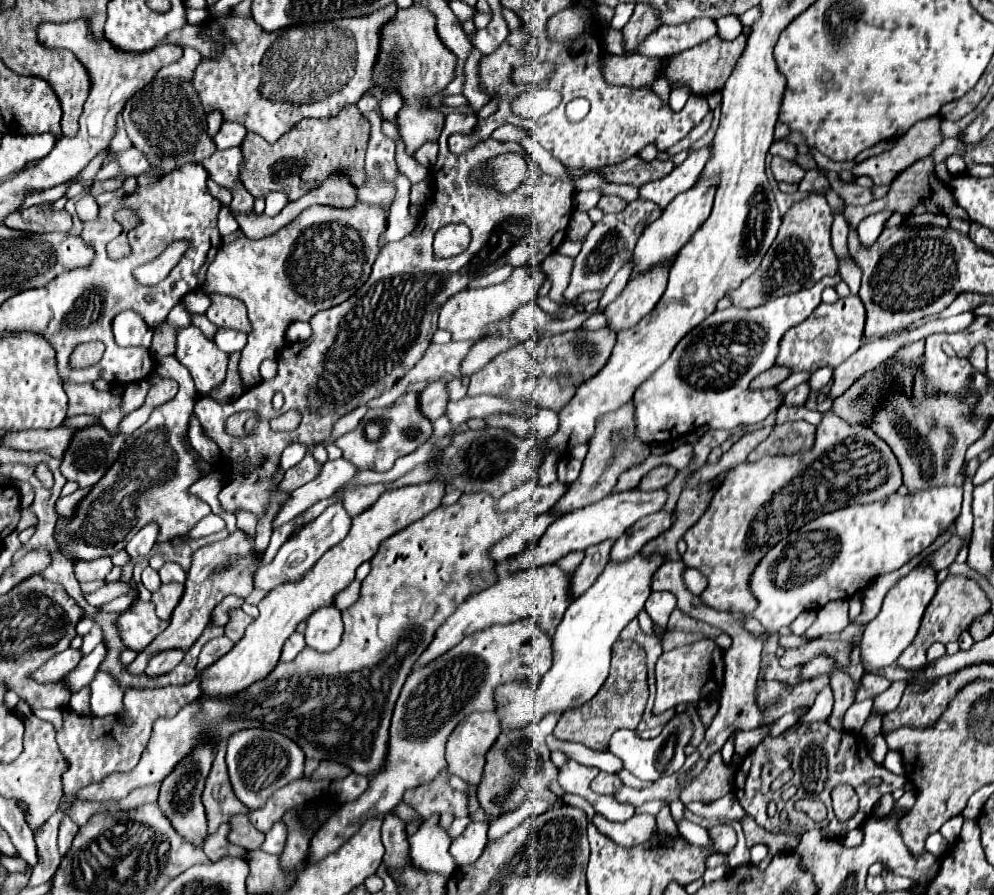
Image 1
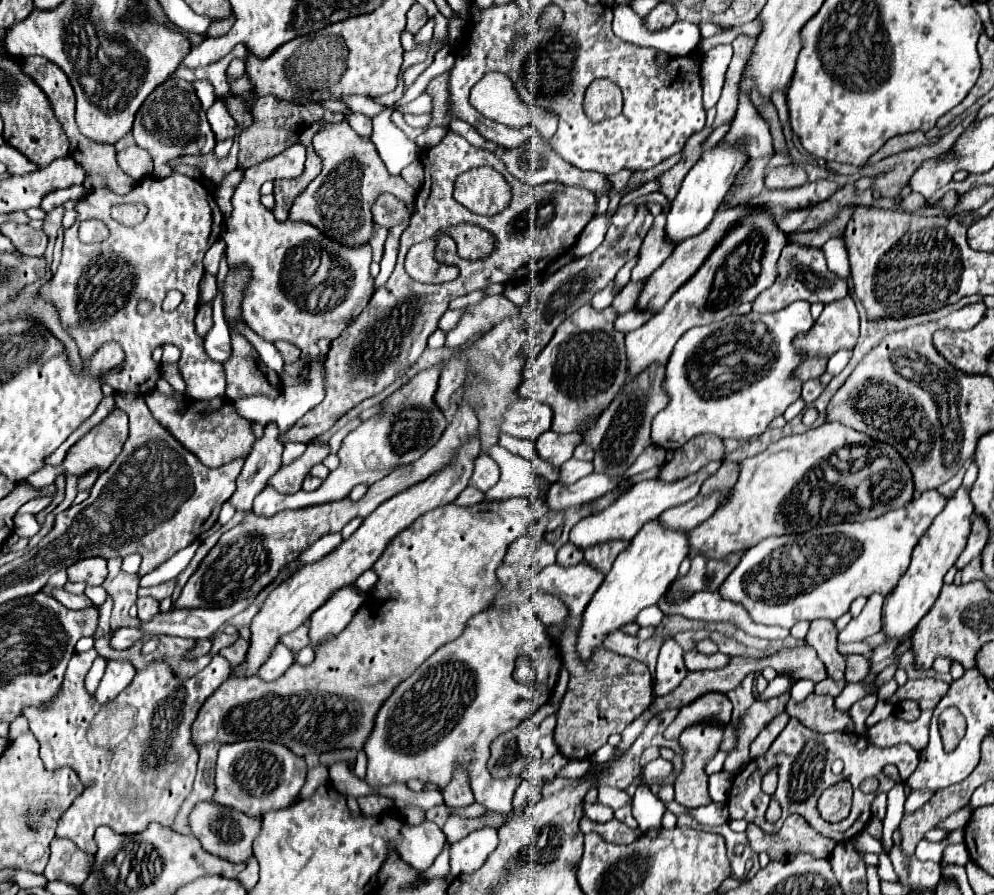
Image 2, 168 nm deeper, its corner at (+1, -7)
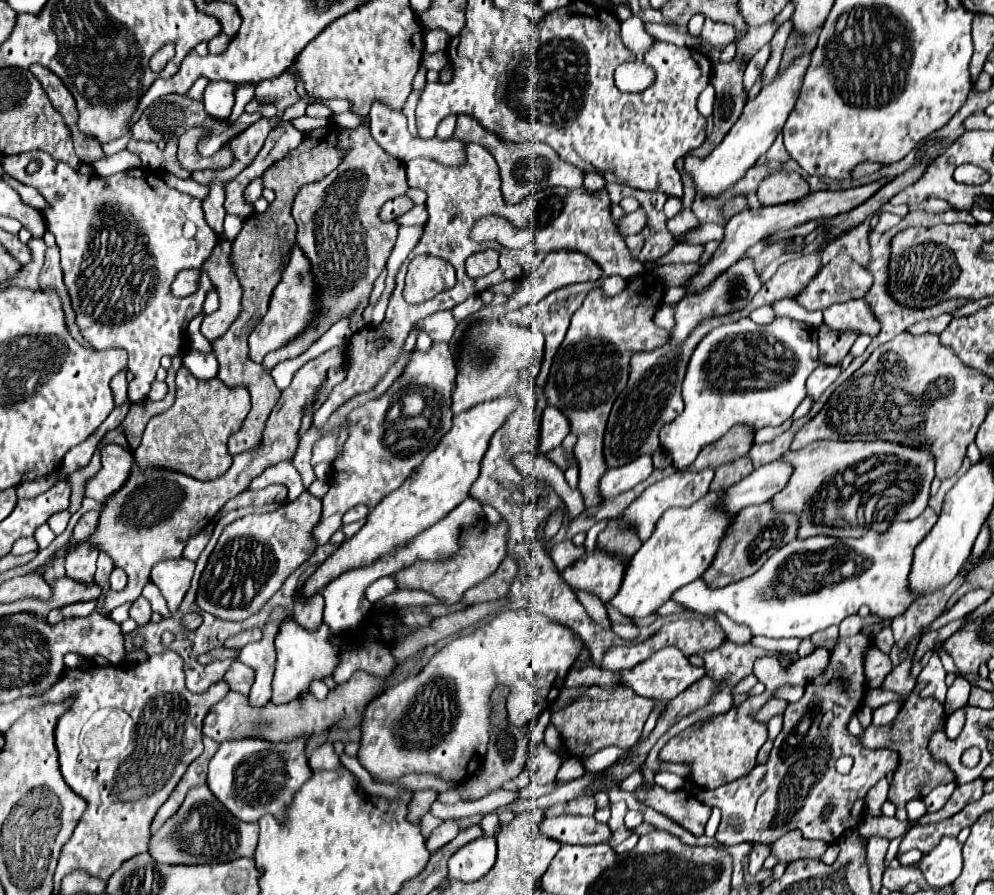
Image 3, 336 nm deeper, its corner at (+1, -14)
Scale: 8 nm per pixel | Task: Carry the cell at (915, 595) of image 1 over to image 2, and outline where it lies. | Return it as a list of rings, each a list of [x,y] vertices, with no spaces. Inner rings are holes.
[[[958,488],[958,492],[948,500],[942,514],[936,516],[934,524],[928,528],[928,532],[920,538],[918,546],[914,548],[910,568],[900,578],[898,586],[886,596],[884,608],[882,608],[882,632],[886,634],[888,642],[906,642],[912,634],[912,630],[918,626],[918,622],[930,612],[934,606],[934,600],[938,600],[942,590],[944,574],[954,566],[956,558],[960,556],[962,548],[966,546],[966,536],[970,534],[970,516],[972,516],[972,504],[968,490]]]

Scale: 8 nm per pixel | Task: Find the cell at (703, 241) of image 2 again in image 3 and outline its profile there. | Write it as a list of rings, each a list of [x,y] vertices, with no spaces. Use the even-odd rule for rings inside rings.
[[[882,179],[882,181],[874,181],[856,189],[848,189],[848,191],[818,191],[818,193],[810,193],[806,195],[806,199],[800,199],[798,203],[786,203],[786,205],[778,205],[778,207],[760,207],[760,209],[750,209],[744,211],[742,215],[734,215],[734,219],[730,223],[724,225],[724,241],[720,243],[718,253],[712,257],[712,261],[690,281],[690,285],[686,287],[688,293],[694,293],[698,287],[710,283],[718,273],[722,273],[726,267],[730,267],[736,259],[740,259],[740,255],[752,247],[754,243],[762,241],[764,237],[776,233],[776,231],[788,231],[792,227],[798,227],[806,221],[812,219],[820,219],[820,217],[836,217],[840,213],[848,213],[850,209],[858,207],[860,203],[864,203],[866,199],[870,199],[880,187],[884,187],[888,181],[892,179]]]

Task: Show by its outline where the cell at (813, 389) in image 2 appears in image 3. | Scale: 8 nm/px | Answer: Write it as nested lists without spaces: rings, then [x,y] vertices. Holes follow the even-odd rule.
[[[840,363],[838,365],[820,365],[820,367],[816,367],[816,371],[812,371],[812,375],[808,379],[808,395],[818,399],[828,389],[828,385],[832,385],[836,381],[840,371],[842,371]]]

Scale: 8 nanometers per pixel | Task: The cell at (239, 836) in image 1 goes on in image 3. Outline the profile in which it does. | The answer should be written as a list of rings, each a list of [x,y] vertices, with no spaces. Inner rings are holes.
[[[196,785],[188,791],[180,809],[150,837],[148,853],[156,863],[198,865],[224,863],[238,857],[254,857],[258,841],[258,823],[244,823],[230,815],[212,795],[208,785]]]

